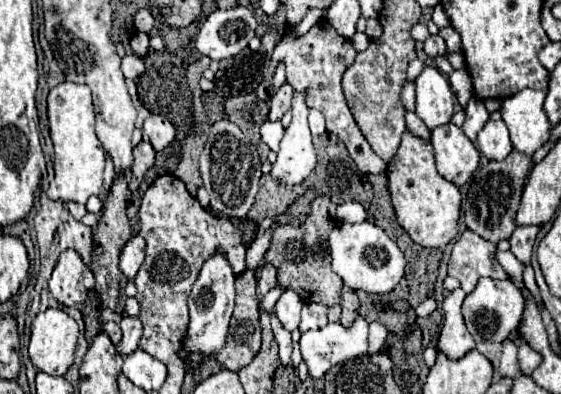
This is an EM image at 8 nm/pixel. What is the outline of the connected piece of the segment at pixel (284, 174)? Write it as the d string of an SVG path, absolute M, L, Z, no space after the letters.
M294 93L292 97L292 123L284 133L280 143L278 161L272 167L272 177L280 179L286 185L302 183L316 167L316 151L312 145L308 129L308 105L306 93Z

